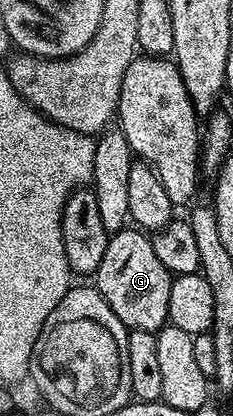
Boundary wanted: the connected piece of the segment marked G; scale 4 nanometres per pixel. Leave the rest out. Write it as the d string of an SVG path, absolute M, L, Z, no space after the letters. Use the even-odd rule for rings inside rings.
M129 230L110 234L103 261L99 261L99 269L95 273L95 286L107 305L111 305L115 317L119 317L130 331L156 333L169 323L167 301L171 301L174 276L165 268L163 261L159 261L152 238L143 230Z

